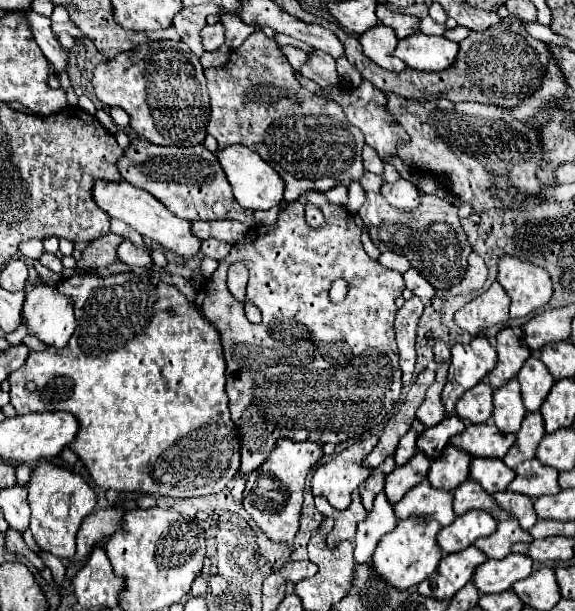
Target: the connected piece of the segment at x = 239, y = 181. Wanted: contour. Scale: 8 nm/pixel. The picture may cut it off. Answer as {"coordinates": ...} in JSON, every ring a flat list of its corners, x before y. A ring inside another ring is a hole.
{"coordinates":[[229,145,225,149,217,151,217,161,223,167,233,195,237,199,237,203,243,209,251,209,251,211,259,211,259,209,271,209,275,205,281,203,283,199,283,187,285,183,281,181,281,177,259,157,257,151,245,147,245,145]]}

